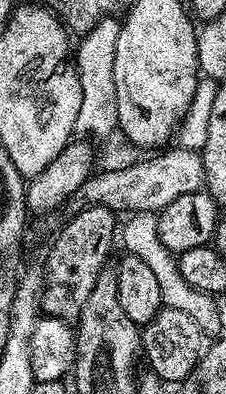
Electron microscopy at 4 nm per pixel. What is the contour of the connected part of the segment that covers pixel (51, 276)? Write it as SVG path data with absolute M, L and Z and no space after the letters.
M104 206L82 207L80 214L75 214L63 226L63 231L55 238L45 265L45 285L43 287L43 310L52 318L61 318L74 323L93 292L93 284L103 274L108 265L107 257L111 254L111 245L117 242L116 211Z

